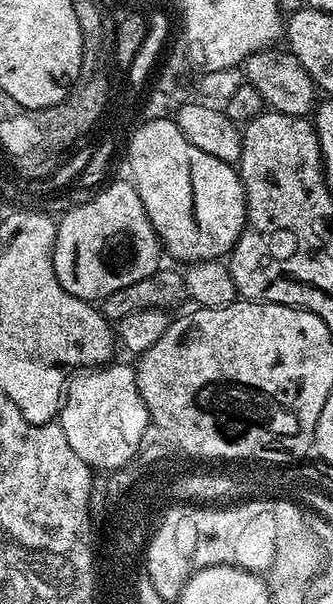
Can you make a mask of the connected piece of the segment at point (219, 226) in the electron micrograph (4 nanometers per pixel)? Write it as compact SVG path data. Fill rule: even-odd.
M151 118L142 121L142 123L142 126L134 134L128 135L127 142L133 145L134 155L128 157L127 165L129 165L130 172L133 173L131 175L132 184L139 192L139 200L143 200L143 208L155 228L157 237L161 239L164 253L168 257L170 254L171 257L178 258L181 264L188 264L190 262L216 262L224 259L232 251L233 245L239 240L239 236L245 227L247 204L245 203L245 186L241 182L240 173L230 163L223 160L215 160L215 156L207 156L207 152L202 152L199 148L195 148L195 144L191 144L191 140L187 140L187 136L183 136L183 132L179 132L177 123L173 118Z

